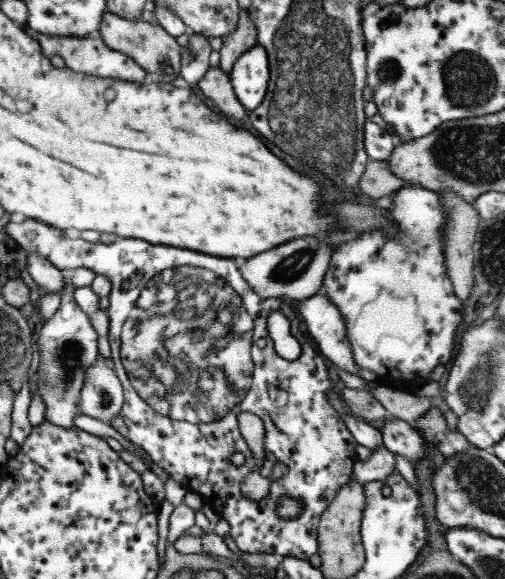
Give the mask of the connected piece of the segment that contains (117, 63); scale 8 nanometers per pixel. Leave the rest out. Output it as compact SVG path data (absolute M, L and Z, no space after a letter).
M22 25L22 28L27 30L28 34L34 36L34 39L38 41L38 45L42 47L42 53L48 57L52 56L52 54L57 54L63 58L64 66L72 71L104 76L104 78L110 76L112 79L130 82L144 82L145 80L146 72L140 65L137 65L128 55L108 48L98 35L88 34L84 38L78 38L78 36L48 36L48 34L31 31L26 25Z

